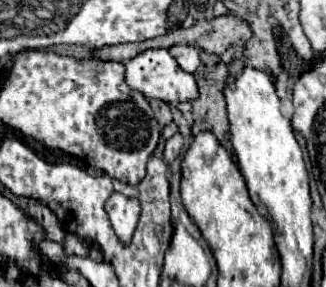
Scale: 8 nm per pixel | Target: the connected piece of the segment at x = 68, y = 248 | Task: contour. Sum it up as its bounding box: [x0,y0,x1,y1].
[62,233,88,257]

